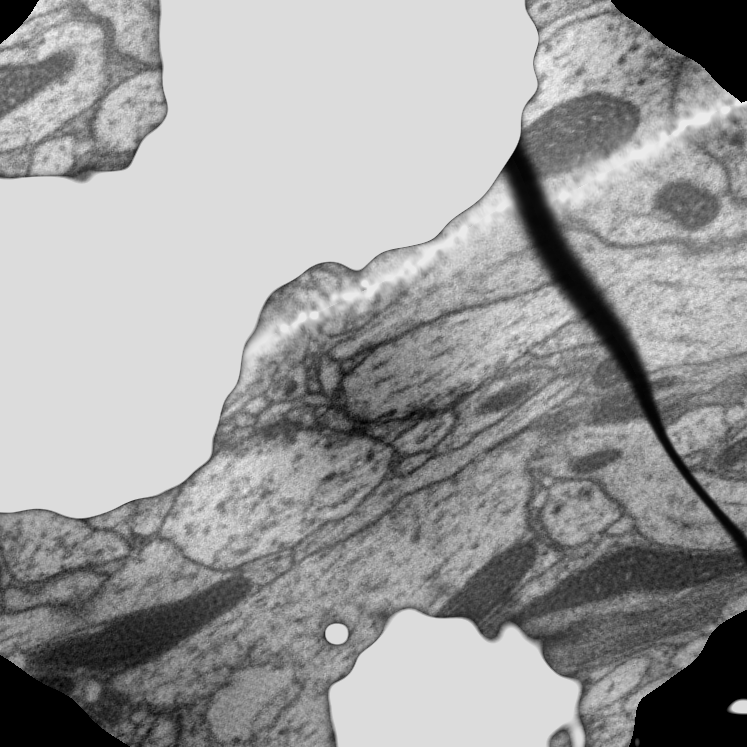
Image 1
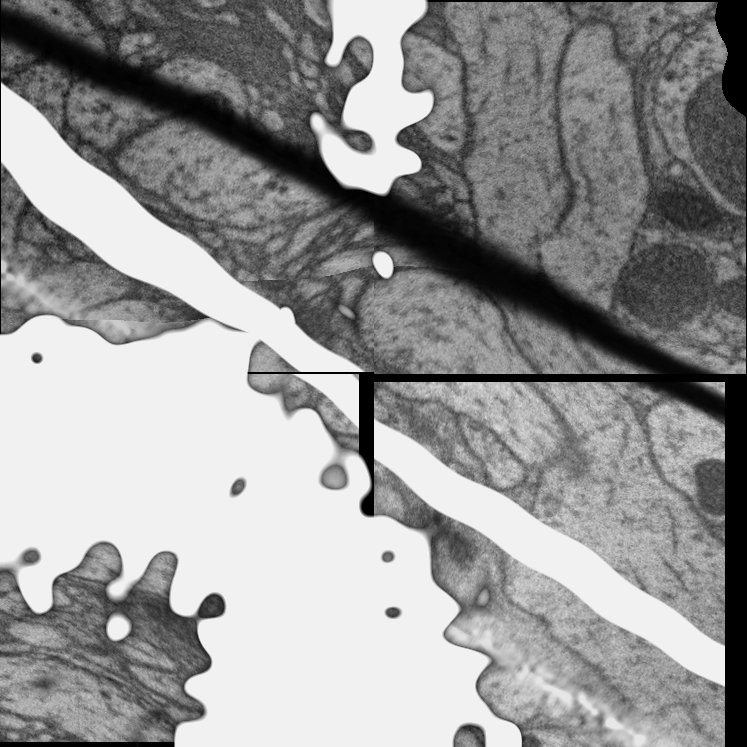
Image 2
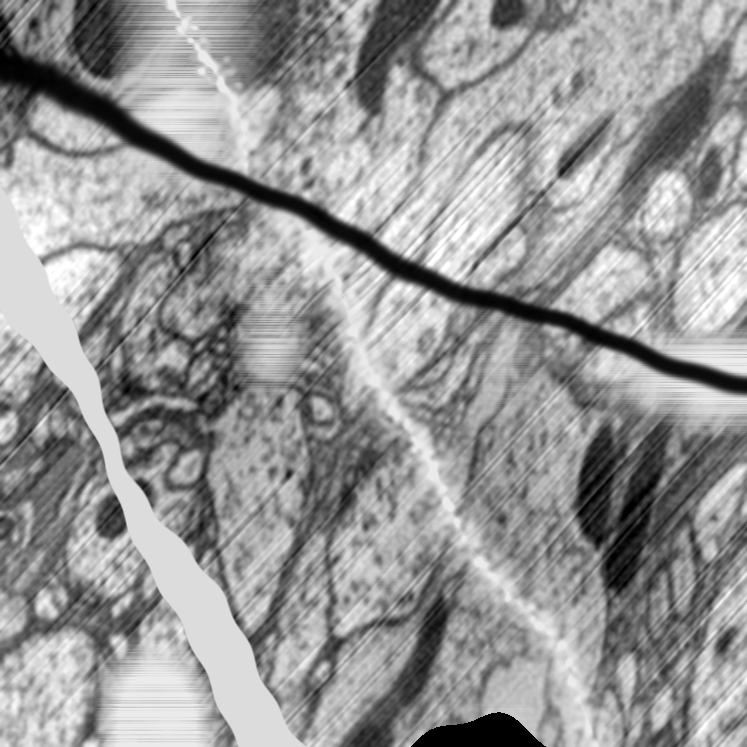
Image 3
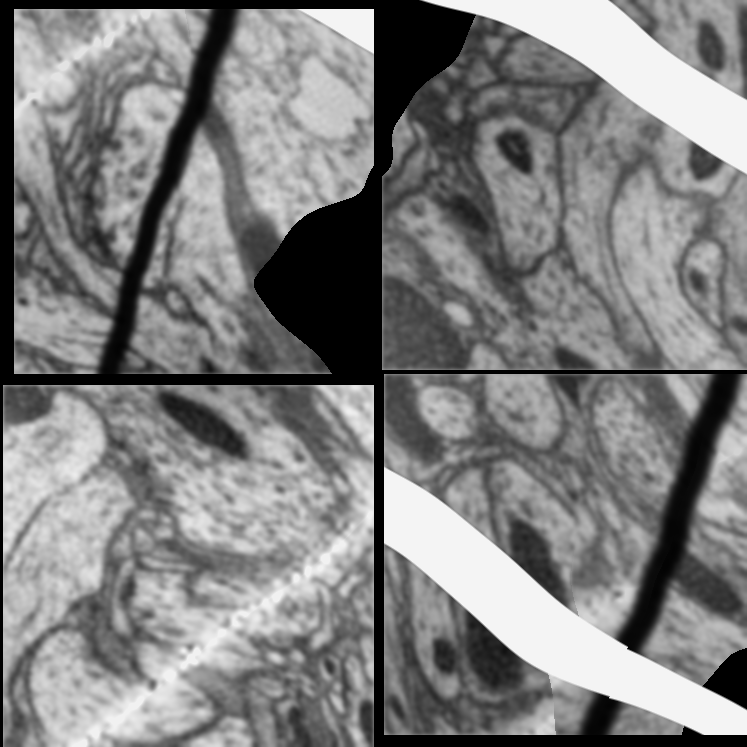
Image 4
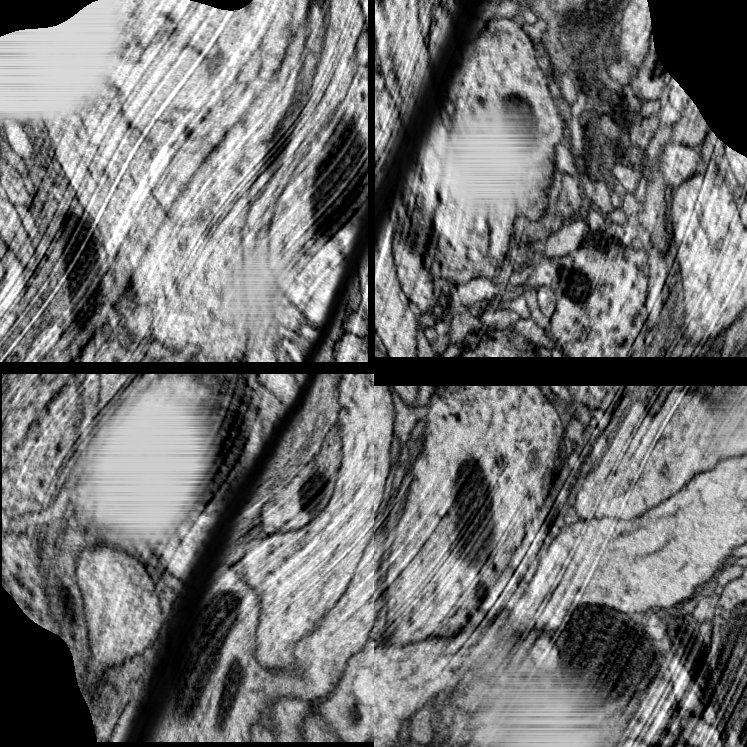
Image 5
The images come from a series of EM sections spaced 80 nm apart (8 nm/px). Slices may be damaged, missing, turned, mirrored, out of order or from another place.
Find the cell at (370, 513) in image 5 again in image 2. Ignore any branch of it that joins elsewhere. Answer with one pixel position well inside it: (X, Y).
(449, 330)

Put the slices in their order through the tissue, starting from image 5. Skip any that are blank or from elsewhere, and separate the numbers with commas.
5, 4, 3, 2, 1

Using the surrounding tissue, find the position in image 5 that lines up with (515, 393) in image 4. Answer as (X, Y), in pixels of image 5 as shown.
(120, 610)

